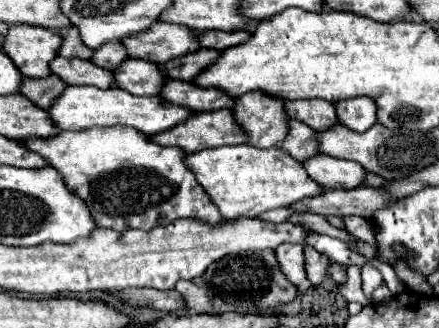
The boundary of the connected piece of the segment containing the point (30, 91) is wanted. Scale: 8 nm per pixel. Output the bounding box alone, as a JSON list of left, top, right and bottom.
[21,75,67,109]

